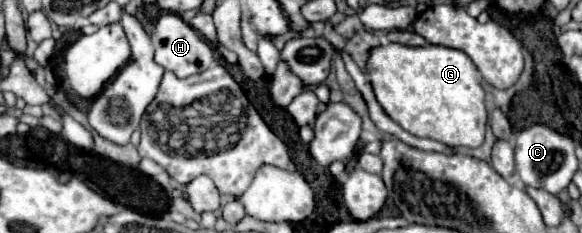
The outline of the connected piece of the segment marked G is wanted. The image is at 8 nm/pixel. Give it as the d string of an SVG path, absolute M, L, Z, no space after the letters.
M386 43L370 49L366 61L366 73L370 77L374 95L388 117L392 117L404 131L416 137L438 139L450 147L480 147L484 143L486 131L486 107L484 107L484 89L480 85L480 73L472 59L458 49L442 45L422 45L410 47L402 43Z

